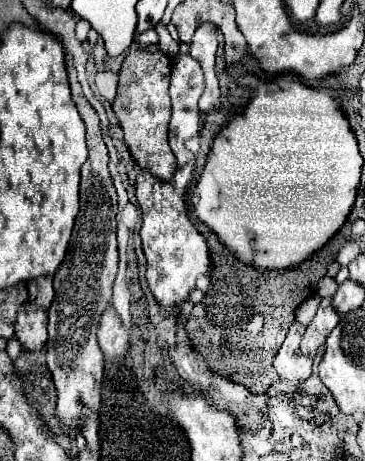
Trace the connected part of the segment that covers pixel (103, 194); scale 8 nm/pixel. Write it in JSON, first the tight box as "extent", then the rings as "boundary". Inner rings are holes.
{"extent":[47,52,117,430],"boundary":[[[65,52],[65,64],[73,102],[87,128],[89,156],[81,166],[81,208],[75,220],[71,244],[65,262],[53,276],[55,300],[49,308],[49,342],[47,342],[47,366],[57,388],[57,418],[69,430],[79,430],[87,410],[99,412],[101,384],[103,384],[103,354],[97,344],[97,328],[103,312],[111,302],[111,288],[117,274],[117,240],[115,240],[115,216],[117,216],[117,192],[113,188],[107,170],[107,148],[101,138],[97,112],[89,106],[77,82],[73,56]]]}

